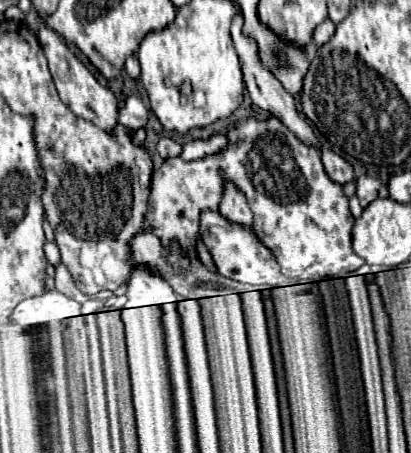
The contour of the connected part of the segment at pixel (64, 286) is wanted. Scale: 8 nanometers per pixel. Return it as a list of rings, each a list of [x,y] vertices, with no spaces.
[[[62,263],[56,265],[56,275],[54,275],[54,279],[56,279],[56,289],[58,289],[60,293],[64,293],[64,295],[68,295],[68,297],[72,297],[72,299],[76,299],[76,301],[80,301],[80,303],[84,303],[84,301],[88,299],[84,293],[80,293],[80,291],[76,289],[70,271],[68,271]]]

